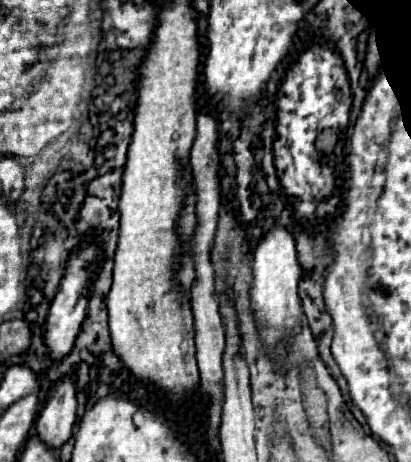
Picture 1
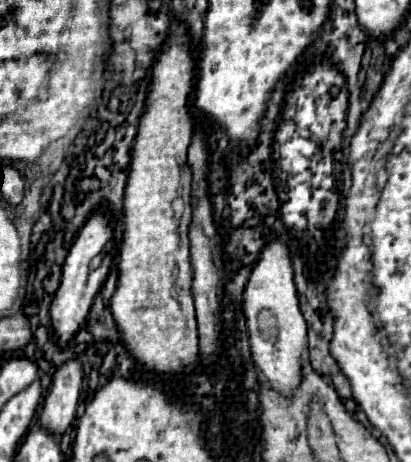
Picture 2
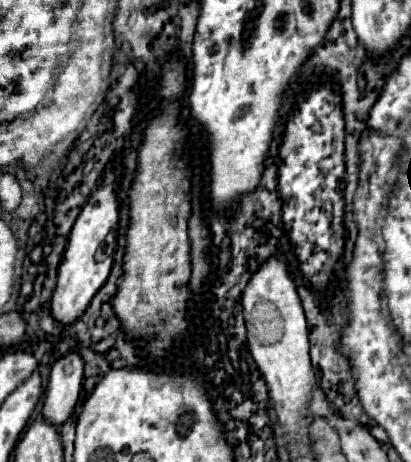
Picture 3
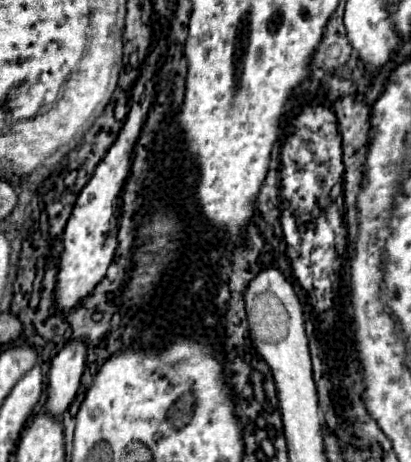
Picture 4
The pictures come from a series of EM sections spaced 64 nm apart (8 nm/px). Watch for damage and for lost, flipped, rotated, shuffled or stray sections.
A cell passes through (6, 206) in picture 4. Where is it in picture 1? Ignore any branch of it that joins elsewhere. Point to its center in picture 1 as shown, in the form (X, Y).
(9, 172)

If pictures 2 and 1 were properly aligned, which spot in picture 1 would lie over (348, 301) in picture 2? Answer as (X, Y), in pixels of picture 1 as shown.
(352, 299)

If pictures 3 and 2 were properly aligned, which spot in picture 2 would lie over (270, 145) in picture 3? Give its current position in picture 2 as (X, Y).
(267, 145)

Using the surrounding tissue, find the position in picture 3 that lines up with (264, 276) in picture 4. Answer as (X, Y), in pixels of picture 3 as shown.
(263, 279)

